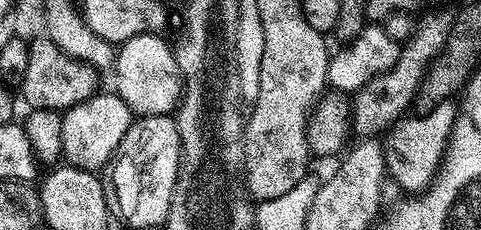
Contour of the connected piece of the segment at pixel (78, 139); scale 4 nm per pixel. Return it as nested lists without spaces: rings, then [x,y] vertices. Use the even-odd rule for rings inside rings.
[[[115,91],[96,92],[94,97],[77,103],[63,113],[61,143],[66,164],[79,169],[99,171],[115,156],[115,148],[121,143],[125,131],[129,131],[133,120],[131,109]]]

